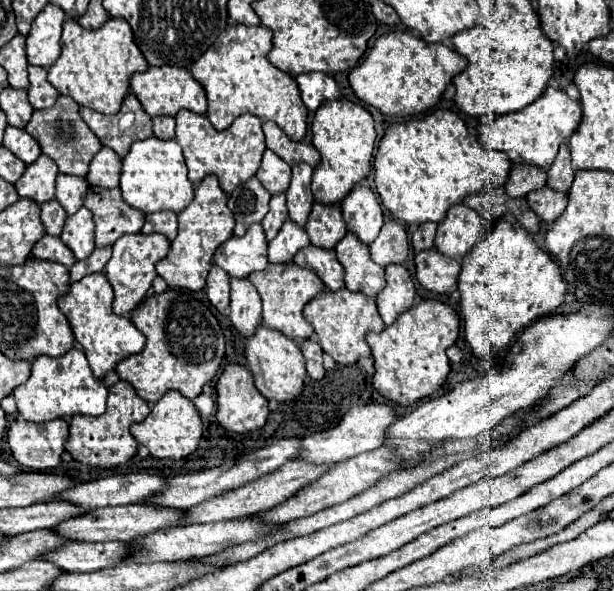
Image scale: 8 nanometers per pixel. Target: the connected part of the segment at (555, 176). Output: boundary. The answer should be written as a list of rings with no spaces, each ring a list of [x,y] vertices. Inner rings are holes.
[[[563,143],[559,153],[557,153],[557,159],[547,169],[547,187],[555,189],[555,191],[561,191],[561,193],[567,193],[573,177],[575,177],[575,169],[571,167],[569,147]]]

